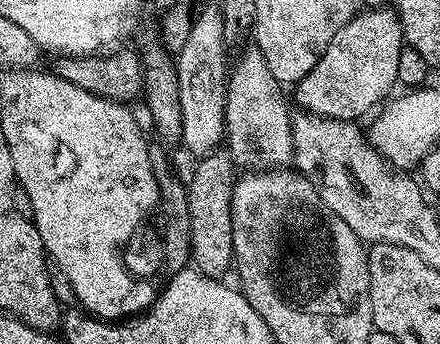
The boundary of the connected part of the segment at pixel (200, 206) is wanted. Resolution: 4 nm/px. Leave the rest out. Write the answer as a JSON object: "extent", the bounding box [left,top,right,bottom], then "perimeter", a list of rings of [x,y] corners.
{"extent":[186,148,237,279],"perimeter":[[[220,148],[205,157],[198,159],[194,163],[195,171],[191,174],[191,179],[186,179],[187,188],[187,219],[191,229],[191,262],[202,274],[209,278],[222,279],[223,273],[232,269],[235,261],[233,252],[233,222],[231,220],[231,192],[237,180],[237,167],[230,153],[226,149]]]}

